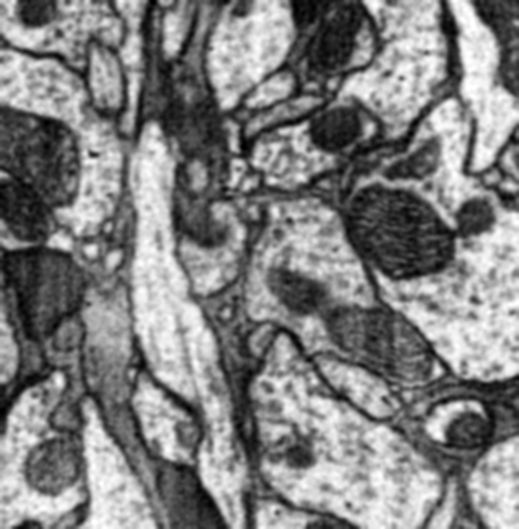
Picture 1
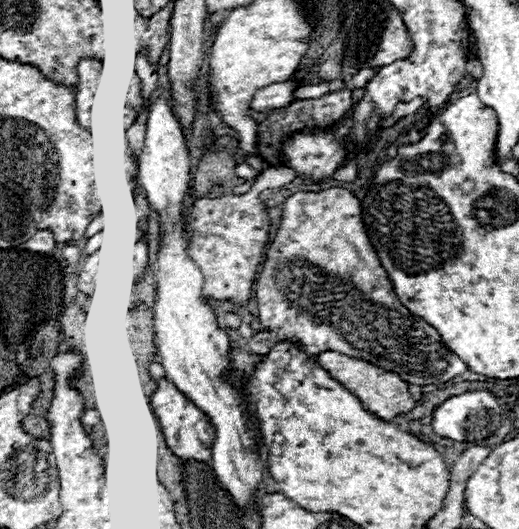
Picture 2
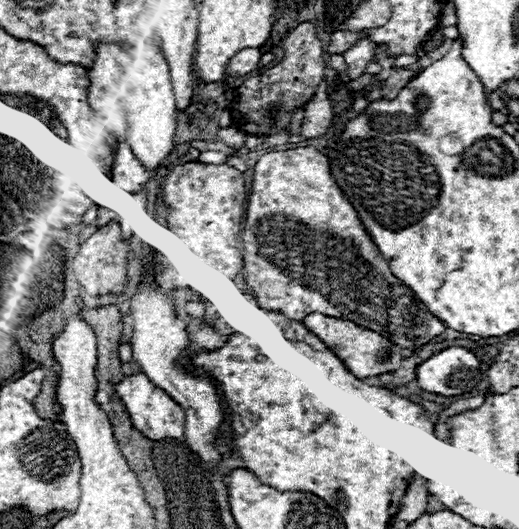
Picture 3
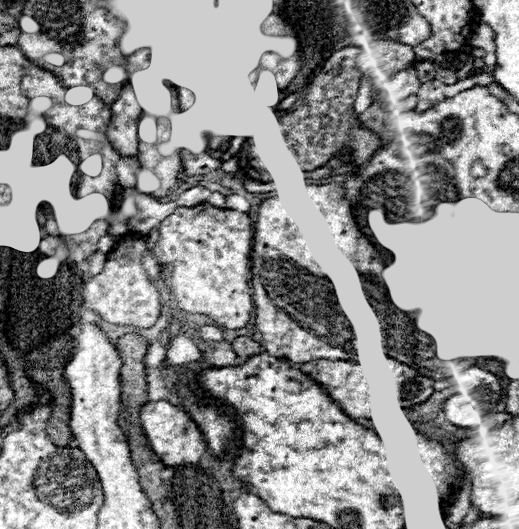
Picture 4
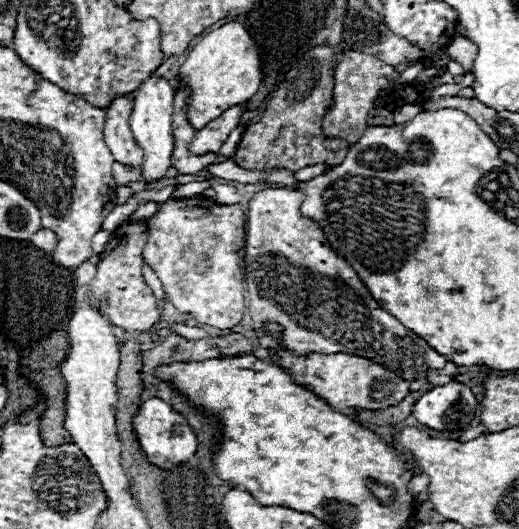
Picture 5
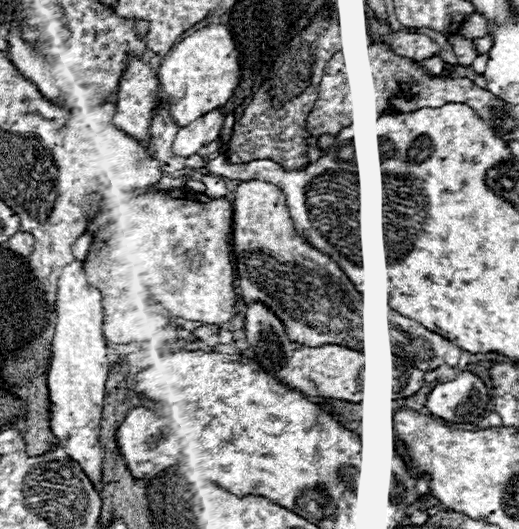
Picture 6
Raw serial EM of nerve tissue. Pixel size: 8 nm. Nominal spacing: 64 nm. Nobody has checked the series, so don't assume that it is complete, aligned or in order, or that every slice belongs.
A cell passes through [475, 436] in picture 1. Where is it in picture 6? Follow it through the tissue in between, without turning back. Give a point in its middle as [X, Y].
[465, 399]

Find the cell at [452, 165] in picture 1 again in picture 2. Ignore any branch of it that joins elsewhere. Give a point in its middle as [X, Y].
[513, 287]

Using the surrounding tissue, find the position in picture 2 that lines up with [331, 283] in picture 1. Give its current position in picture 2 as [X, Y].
[348, 281]

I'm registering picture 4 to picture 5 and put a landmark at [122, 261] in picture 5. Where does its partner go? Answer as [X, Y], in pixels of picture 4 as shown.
[125, 266]

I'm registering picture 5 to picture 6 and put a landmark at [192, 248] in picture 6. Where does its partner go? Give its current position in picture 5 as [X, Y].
[202, 253]

